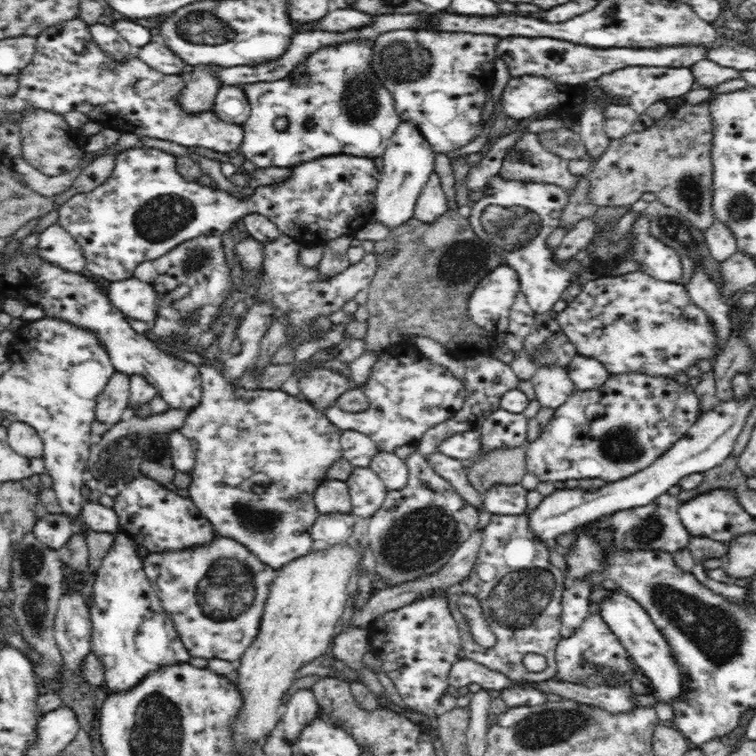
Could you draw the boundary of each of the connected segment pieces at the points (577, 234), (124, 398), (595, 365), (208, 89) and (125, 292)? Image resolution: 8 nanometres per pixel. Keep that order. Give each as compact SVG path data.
M593 217L576 222L573 228L564 235L562 242L553 250L553 259L556 262L572 260L577 252L588 246L593 240L597 224Z
M116 372L110 376L104 390L97 396L95 420L116 424L129 404L129 375Z
M577 354L567 369L575 388L580 390L594 390L602 386L610 373L604 368L601 362L594 357Z
M199 65L182 74L184 80L186 80L186 86L184 86L184 90L178 94L178 105L184 110L186 115L198 115L199 113L207 112L207 110L212 110L216 100L216 94L218 94L218 90L222 88L220 79L216 77L216 70L218 70L218 68L222 67Z
M136 277L112 282L108 286L108 299L125 316L142 320L152 325L156 320L158 293L150 283Z

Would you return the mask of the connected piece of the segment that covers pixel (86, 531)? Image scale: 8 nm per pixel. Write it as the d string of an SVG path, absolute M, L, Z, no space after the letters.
M69 518L72 522L72 526L78 533L84 536L88 550L89 550L89 568L90 573L97 573L102 566L102 560L106 558L106 552L114 546L114 540L116 540L116 535L118 533L108 533L108 532L95 532L89 527L86 527L82 521L78 518Z

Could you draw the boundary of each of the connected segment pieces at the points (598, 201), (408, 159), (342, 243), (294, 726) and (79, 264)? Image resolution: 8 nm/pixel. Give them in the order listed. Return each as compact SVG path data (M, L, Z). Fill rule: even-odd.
M711 100L695 106L685 102L670 108L656 124L641 132L632 132L625 138L612 139L606 152L593 160L589 174L584 176L590 183L588 199L596 207L626 206L638 202L644 193L654 193L657 201L683 214L698 230L706 232L715 222L712 212L714 198L713 166L711 165L711 144L714 138L714 121L710 115Z
M401 122L383 154L383 166L375 193L372 218L390 229L397 228L413 218L417 199L430 174L434 172L435 153L414 122Z
M339 236L334 240L325 242L323 255L318 263L317 269L322 277L334 276L340 274L343 270L349 270L351 262L349 261L347 250L355 236Z
M300 689L294 693L285 703L279 724L280 735L289 743L294 743L300 738L301 730L304 730L314 718L317 718L319 708L311 689Z
M57 223L39 234L38 255L61 269L81 273L86 268L82 247Z

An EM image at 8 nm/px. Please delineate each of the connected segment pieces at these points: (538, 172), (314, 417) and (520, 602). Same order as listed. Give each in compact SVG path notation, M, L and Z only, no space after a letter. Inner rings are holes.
M526 133L520 140L513 144L512 149L507 147L505 156L502 159L502 166L496 174L497 176L500 178L509 178L510 180L519 180L520 182L543 182L546 185L554 184L560 187L560 189L566 190L568 195L573 194L579 176L570 172L569 161L546 150L538 141L538 136ZM512 149L517 150L517 152L521 154L519 159L512 157L512 155L508 153L512 152Z
M208 365L199 367L199 373L201 374L203 388L200 404L187 414L183 425L179 428L179 431L186 436L186 438L192 440L191 445L195 452L195 465L190 472L192 481L187 487L189 498L192 499L192 502L199 508L199 512L210 521L217 535L231 537L234 541L244 545L244 547L246 547L250 553L254 554L254 557L257 557L264 565L270 566L270 569L280 570L286 566L286 564L312 553L316 547L315 541L312 539L311 529L320 514L316 508L313 494L318 486L322 484L322 481L326 480L326 471L328 468L343 457L341 453L341 434L343 430L336 427L336 425L324 415L324 412L314 409L308 401L298 400L296 396L292 396L281 389L264 390L258 387L254 389L236 389L224 379L220 371L216 371L214 367ZM256 472L264 472L264 474L270 478L271 483L268 489L262 494L251 491L251 485L248 484L247 481L248 478L250 478L252 474L256 474Z
M528 512L492 515L483 530L482 550L478 553L472 573L459 584L445 590L450 614L459 628L464 656L486 669L504 674L512 681L534 684L551 680L558 670L555 650L562 640L560 618L565 573L551 564L551 549L528 527ZM462 594L476 596L483 606L483 612L495 634L496 644L492 648L484 648L474 640L470 625L458 610L458 598ZM528 652L546 658L548 666L543 672L526 670L522 658Z

